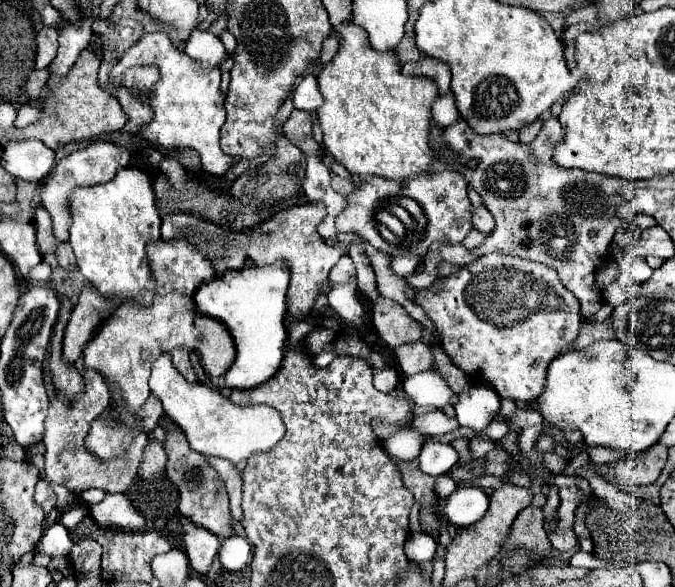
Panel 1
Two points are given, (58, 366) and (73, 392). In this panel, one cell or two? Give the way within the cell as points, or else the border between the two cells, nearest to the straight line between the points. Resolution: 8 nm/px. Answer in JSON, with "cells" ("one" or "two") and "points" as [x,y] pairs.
{"cells":"one","points":[[75,380]]}

